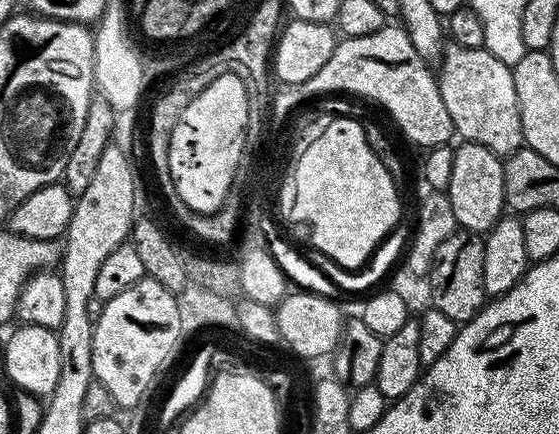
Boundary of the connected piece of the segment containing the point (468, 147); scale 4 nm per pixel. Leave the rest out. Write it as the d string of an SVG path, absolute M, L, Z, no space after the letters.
M466 141L458 145L460 147L454 148L453 173L449 177L449 185L445 193L449 197L449 205L453 205L456 224L462 230L486 233L505 214L503 159L489 149L485 149L485 145Z

